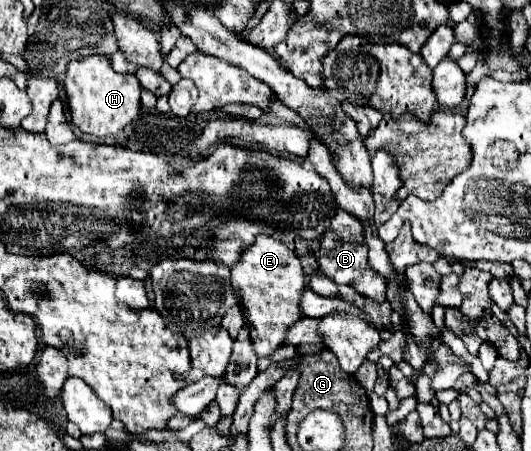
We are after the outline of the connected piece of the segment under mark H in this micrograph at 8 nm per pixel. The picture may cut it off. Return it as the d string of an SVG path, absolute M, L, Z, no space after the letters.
M90 55L70 61L66 71L66 101L72 123L82 131L96 137L108 137L122 131L140 107L140 83L136 75L116 73L108 55Z

